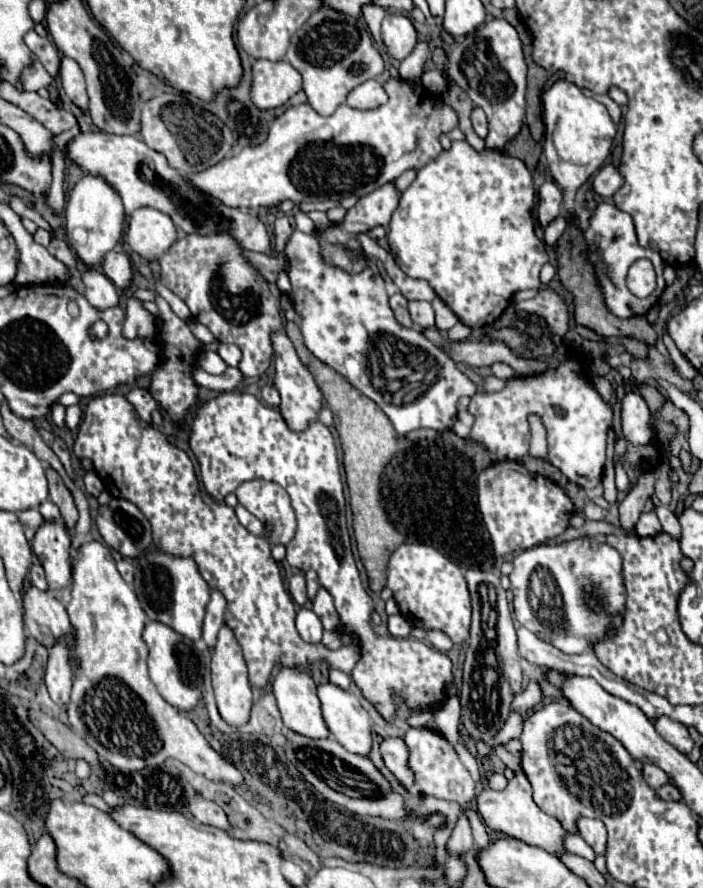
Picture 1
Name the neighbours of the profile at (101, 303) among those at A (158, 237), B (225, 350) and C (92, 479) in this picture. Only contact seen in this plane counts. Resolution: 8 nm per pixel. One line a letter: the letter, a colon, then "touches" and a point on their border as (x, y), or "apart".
A: apart
B: apart
C: apart

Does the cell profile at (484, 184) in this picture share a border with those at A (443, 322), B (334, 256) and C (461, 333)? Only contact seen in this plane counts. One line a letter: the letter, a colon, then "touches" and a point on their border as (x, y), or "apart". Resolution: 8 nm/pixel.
A: touches (449, 306)
B: touches (394, 211)
C: touches (466, 324)

